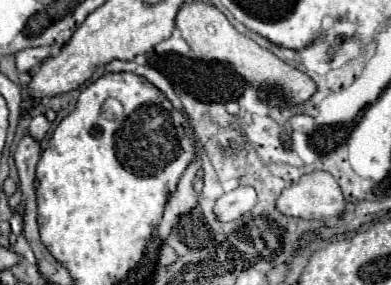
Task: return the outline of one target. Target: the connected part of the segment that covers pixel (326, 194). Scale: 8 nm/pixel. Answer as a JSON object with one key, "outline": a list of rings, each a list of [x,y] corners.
{"outline":[[[322,170],[304,174],[296,184],[284,188],[276,200],[276,208],[284,216],[304,220],[336,218],[344,212],[346,200],[338,182]]]}

